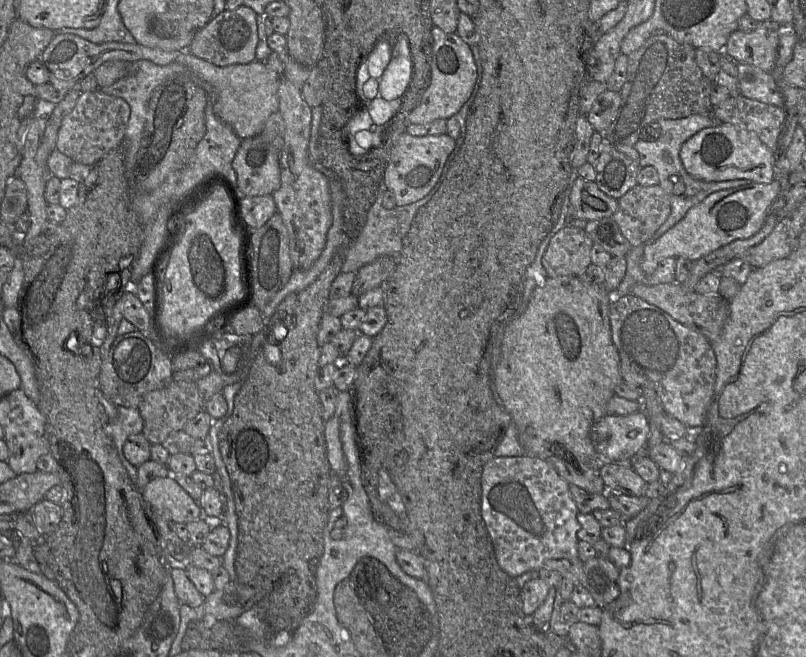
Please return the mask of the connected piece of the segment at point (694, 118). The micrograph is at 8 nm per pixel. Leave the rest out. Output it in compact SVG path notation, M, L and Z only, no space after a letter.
M696 114L680 119L658 119L656 125L661 125L663 132L655 142L646 142L641 138L636 142L634 148L639 153L639 165L641 167L653 166L659 175L659 185L667 193L671 213L665 223L656 231L651 240L647 243L653 243L665 232L681 221L690 208L702 202L710 194L730 188L736 188L743 185L750 185L747 179L726 180L721 182L706 182L695 179L684 168L680 159L681 146L693 135L699 131L719 125L713 115Z

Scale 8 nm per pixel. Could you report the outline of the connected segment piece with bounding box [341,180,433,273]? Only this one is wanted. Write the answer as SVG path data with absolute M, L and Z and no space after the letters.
M383 180L381 191L368 212L363 229L345 255L341 272L356 273L362 266L373 262L379 257L398 255L402 249L403 239L409 231L417 211L433 197L433 194L427 194L422 199L411 204L397 206L393 209L386 209L382 205L382 198L385 190L386 188Z

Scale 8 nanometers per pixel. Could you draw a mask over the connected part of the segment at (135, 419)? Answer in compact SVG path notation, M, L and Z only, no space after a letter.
M118 407L118 415L115 419L109 420L105 426L105 433L112 439L115 444L118 457L122 463L122 459L126 459L123 454L123 446L127 438L133 434L142 433L144 422L138 408Z

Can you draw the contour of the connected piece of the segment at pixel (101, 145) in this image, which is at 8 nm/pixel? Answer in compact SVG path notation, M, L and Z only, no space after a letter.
M101 89L81 92L73 110L64 117L59 127L56 149L73 162L95 165L114 149L123 148L123 161L133 150L133 140L126 136L130 107L123 99L105 94Z

